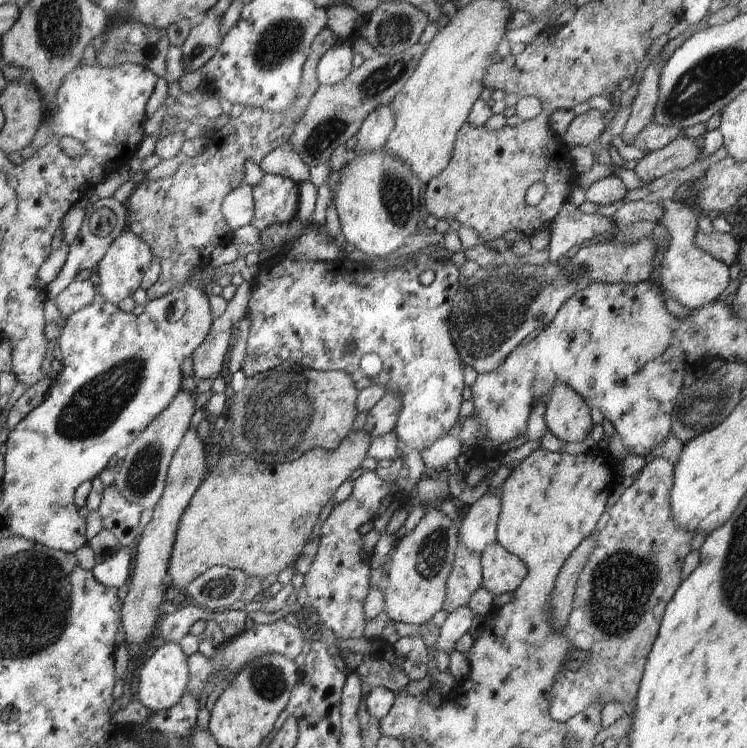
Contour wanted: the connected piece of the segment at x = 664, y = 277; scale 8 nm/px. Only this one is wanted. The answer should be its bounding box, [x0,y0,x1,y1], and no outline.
[658,199,730,310]

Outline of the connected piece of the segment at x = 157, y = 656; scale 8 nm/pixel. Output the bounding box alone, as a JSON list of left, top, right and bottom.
[134,643,190,712]

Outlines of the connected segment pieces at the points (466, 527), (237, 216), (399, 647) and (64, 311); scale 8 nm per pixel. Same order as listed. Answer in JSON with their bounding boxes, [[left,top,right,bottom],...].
[[458,493,501,554],[222,182,255,231],[392,634,431,680],[54,279,98,318]]

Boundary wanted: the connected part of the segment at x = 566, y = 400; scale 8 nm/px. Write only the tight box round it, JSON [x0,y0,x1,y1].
[545,384,594,442]

